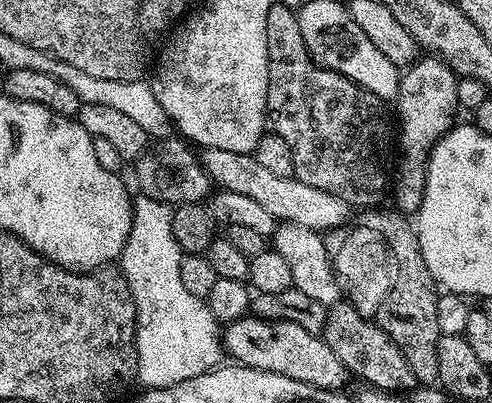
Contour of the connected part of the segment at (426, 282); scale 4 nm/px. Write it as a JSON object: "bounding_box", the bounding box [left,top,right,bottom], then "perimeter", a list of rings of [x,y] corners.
{"bounding_box":[331,210,439,385],"perimeter":[[[369,210],[365,216],[365,224],[357,224],[354,228],[346,227],[344,229],[345,237],[341,240],[341,245],[338,246],[337,252],[332,253],[331,259],[333,261],[333,272],[337,276],[337,285],[341,287],[344,299],[348,303],[355,306],[355,310],[359,310],[359,314],[363,314],[368,320],[373,321],[374,325],[378,328],[382,328],[384,332],[397,343],[397,346],[403,350],[403,354],[407,358],[407,362],[411,366],[411,370],[417,376],[418,385],[436,385],[437,384],[437,338],[438,330],[437,323],[435,322],[435,306],[437,305],[437,297],[439,295],[438,285],[433,279],[433,275],[427,270],[427,266],[423,262],[423,254],[421,253],[421,247],[417,241],[417,233],[411,227],[404,215],[393,212],[373,212],[377,210]]]}

